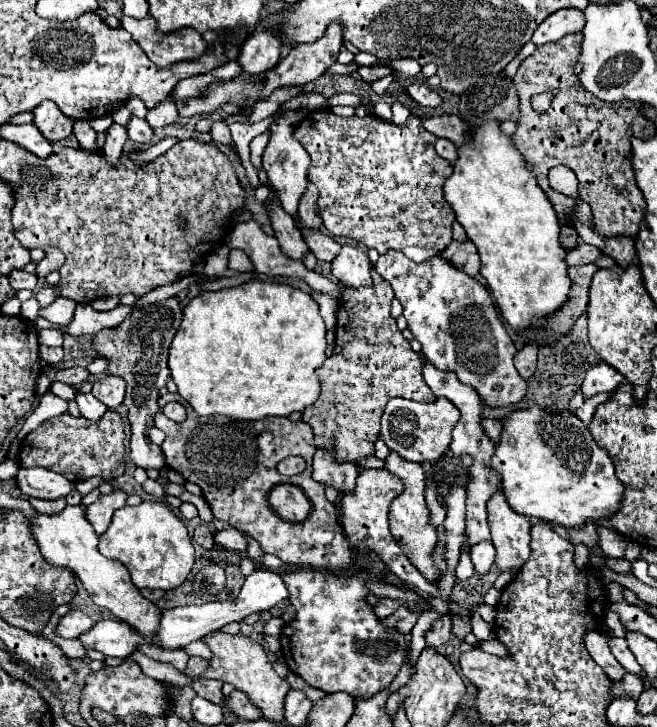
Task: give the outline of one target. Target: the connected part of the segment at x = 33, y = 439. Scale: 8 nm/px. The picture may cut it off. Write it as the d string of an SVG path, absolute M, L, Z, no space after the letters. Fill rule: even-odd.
M106 411L102 419L90 421L86 417L72 417L62 413L44 421L40 427L30 431L18 453L18 465L22 469L46 467L72 479L74 483L92 475L104 479L116 479L124 473L124 419L116 411Z

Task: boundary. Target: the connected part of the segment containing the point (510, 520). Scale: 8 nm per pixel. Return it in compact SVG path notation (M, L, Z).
M502 491L488 501L488 525L496 547L496 567L500 571L520 571L530 555L530 519L512 511Z

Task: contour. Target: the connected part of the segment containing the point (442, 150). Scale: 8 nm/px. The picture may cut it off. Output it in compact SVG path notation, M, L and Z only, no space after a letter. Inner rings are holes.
M438 139L436 141L436 153L440 155L440 157L444 157L446 161L452 161L452 163L456 163L456 159L458 159L458 153L456 153L458 149L456 149L456 145L452 143L452 141L448 141L448 139Z

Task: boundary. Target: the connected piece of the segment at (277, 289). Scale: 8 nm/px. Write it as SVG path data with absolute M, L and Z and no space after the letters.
M248 281L238 287L226 287L218 291L202 291L198 297L194 297L186 307L184 307L184 317L182 317L182 327L176 331L174 341L170 345L170 357L168 357L168 367L172 373L174 383L178 385L178 393L182 395L184 401L188 401L198 415L226 415L232 419L242 419L242 421L256 421L264 419L270 415L280 415L288 417L294 411L304 411L308 405L312 405L318 399L320 393L320 381L316 375L316 369L324 363L326 359L326 325L324 319L320 317L316 301L290 285L276 285L276 283L264 283L264 281Z

